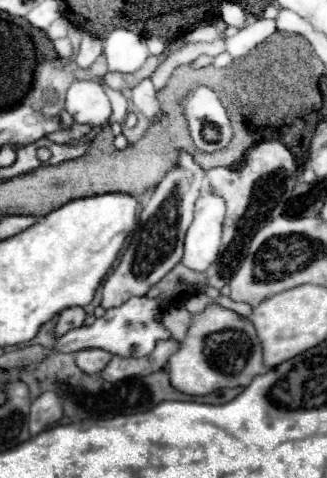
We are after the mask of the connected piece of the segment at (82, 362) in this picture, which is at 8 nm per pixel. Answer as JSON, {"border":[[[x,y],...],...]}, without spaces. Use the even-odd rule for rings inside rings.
{"border":[[[89,348],[89,350],[81,350],[75,354],[77,366],[85,372],[85,374],[101,374],[103,368],[107,366],[107,362],[111,360],[111,354],[105,350],[97,350],[97,348]]]}

